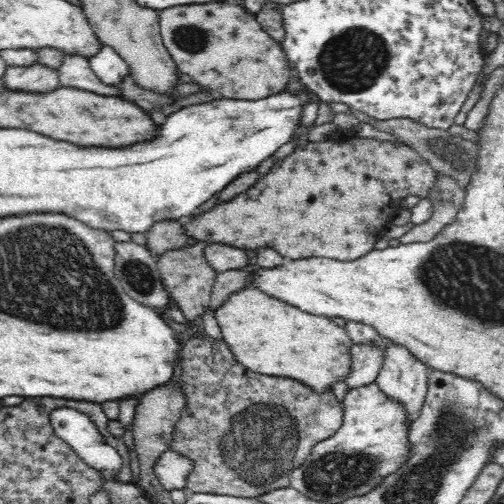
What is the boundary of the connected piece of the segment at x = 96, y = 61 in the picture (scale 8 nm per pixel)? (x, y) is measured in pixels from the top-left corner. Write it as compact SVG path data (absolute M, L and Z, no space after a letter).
M104 46L97 55L94 55L89 60L89 65L94 74L107 86L120 87L129 74L127 63L109 46Z

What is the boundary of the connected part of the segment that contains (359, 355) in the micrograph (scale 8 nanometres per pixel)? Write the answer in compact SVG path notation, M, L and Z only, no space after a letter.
M353 345L350 372L344 376L348 388L353 389L374 383L382 368L382 349L374 345Z

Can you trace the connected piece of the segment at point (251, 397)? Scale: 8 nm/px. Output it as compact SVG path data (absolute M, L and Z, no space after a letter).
M204 330L185 342L185 345L181 348L180 355L182 357L182 375L180 379L183 382L183 392L185 392L187 401L182 412L180 412L178 422L174 424L169 445L172 450L190 457L190 460L194 463L193 471L189 474L189 479L187 480L187 491L189 493L228 495L254 499L256 496L264 494L264 492L286 488L289 486L290 473L295 468L298 468L298 465L302 464L304 458L310 454L312 447L321 440L330 438L343 423L343 408L336 395L334 395L332 386L328 386L324 392L316 392L307 384L290 377L268 376L251 371L235 360L235 356L223 339L214 339L207 335Z

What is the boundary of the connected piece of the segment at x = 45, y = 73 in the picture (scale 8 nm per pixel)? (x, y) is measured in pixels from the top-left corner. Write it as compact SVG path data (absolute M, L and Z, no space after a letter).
M37 62L31 67L7 67L2 82L4 89L23 94L48 94L60 85L58 72Z

